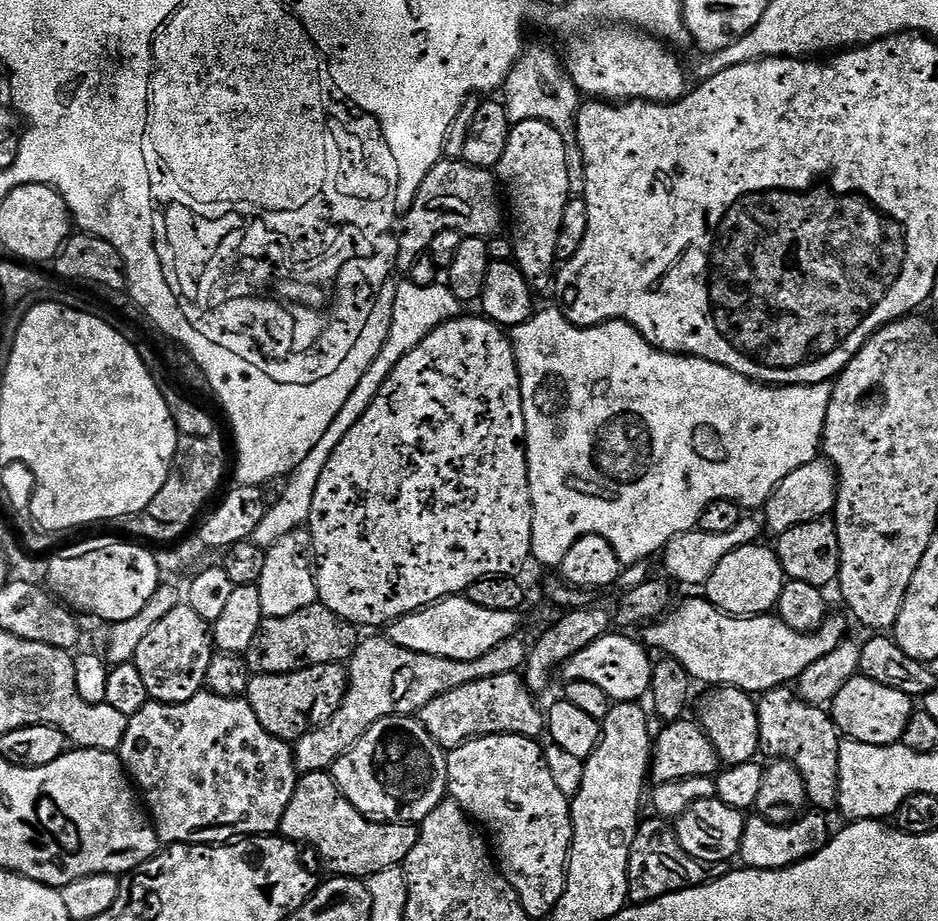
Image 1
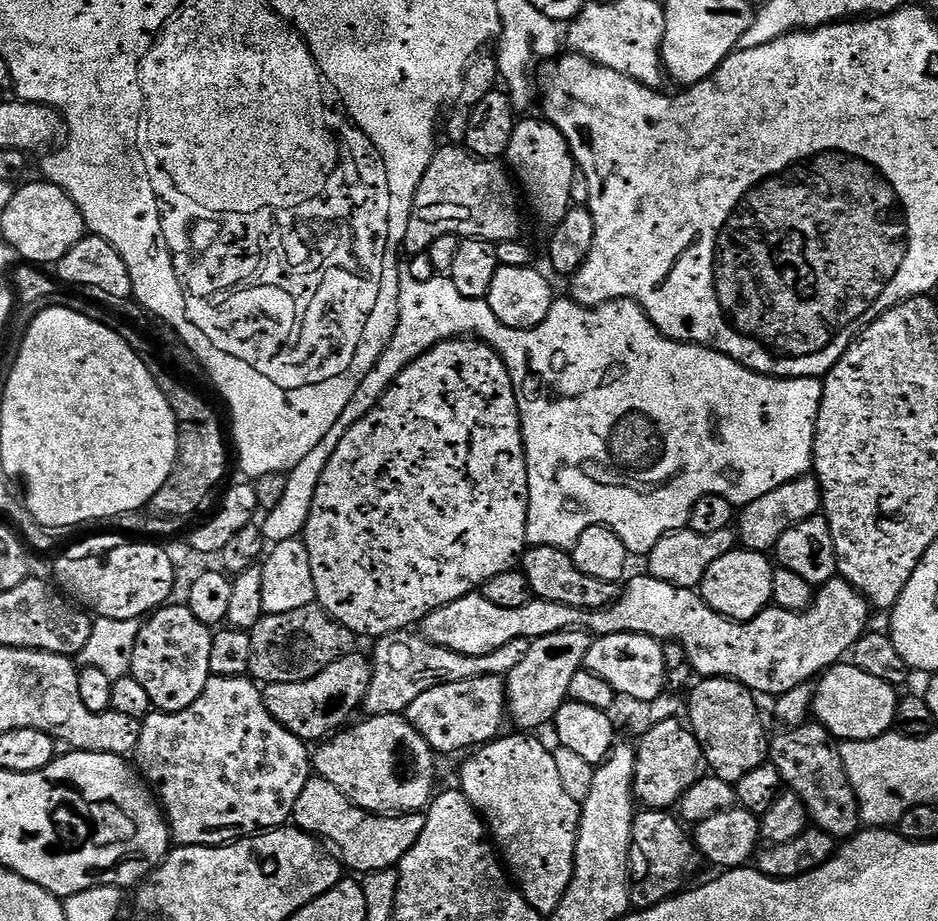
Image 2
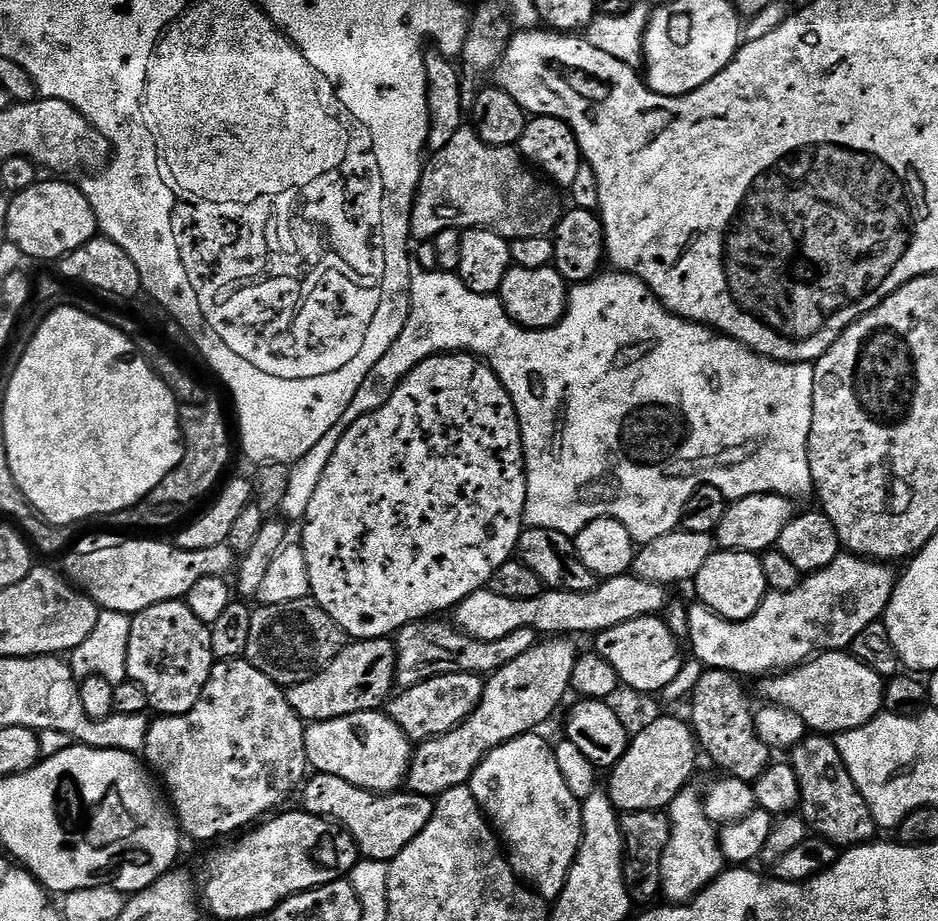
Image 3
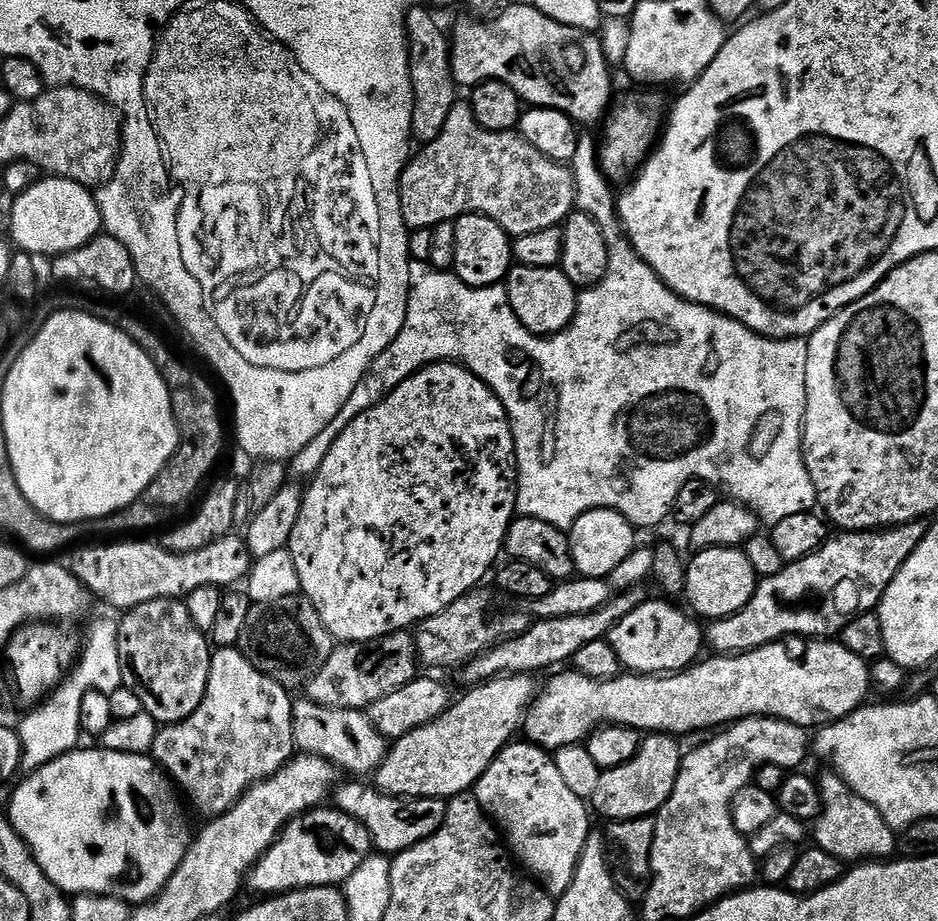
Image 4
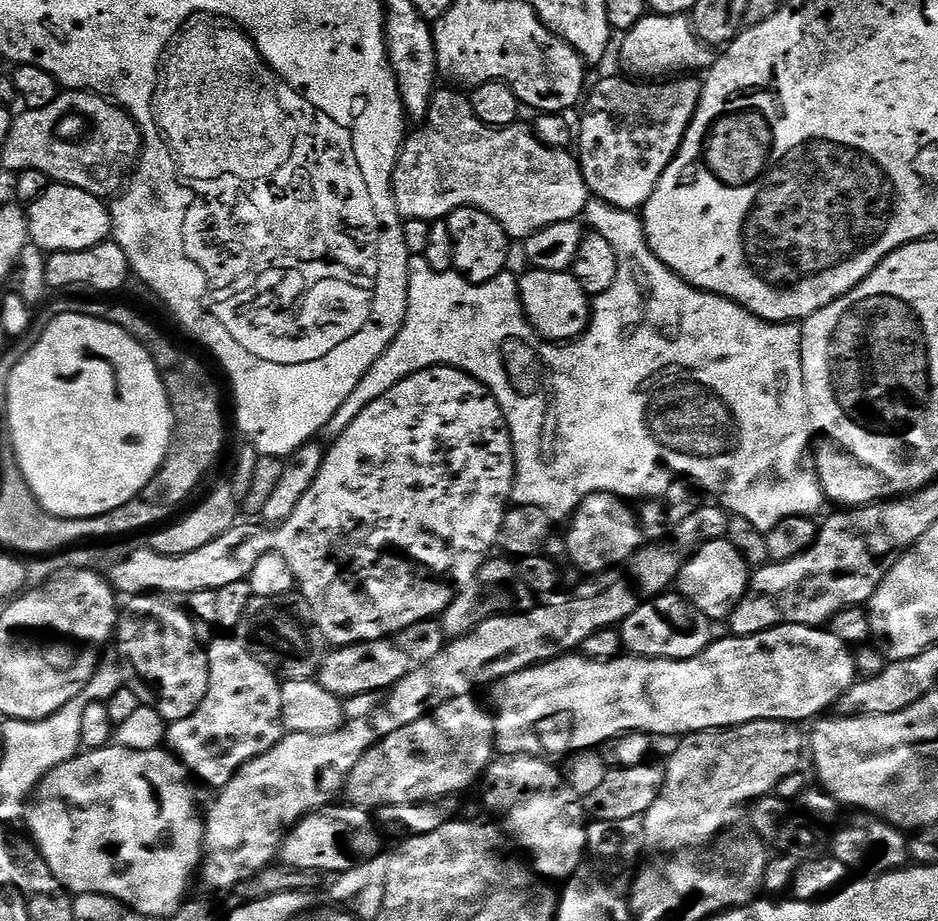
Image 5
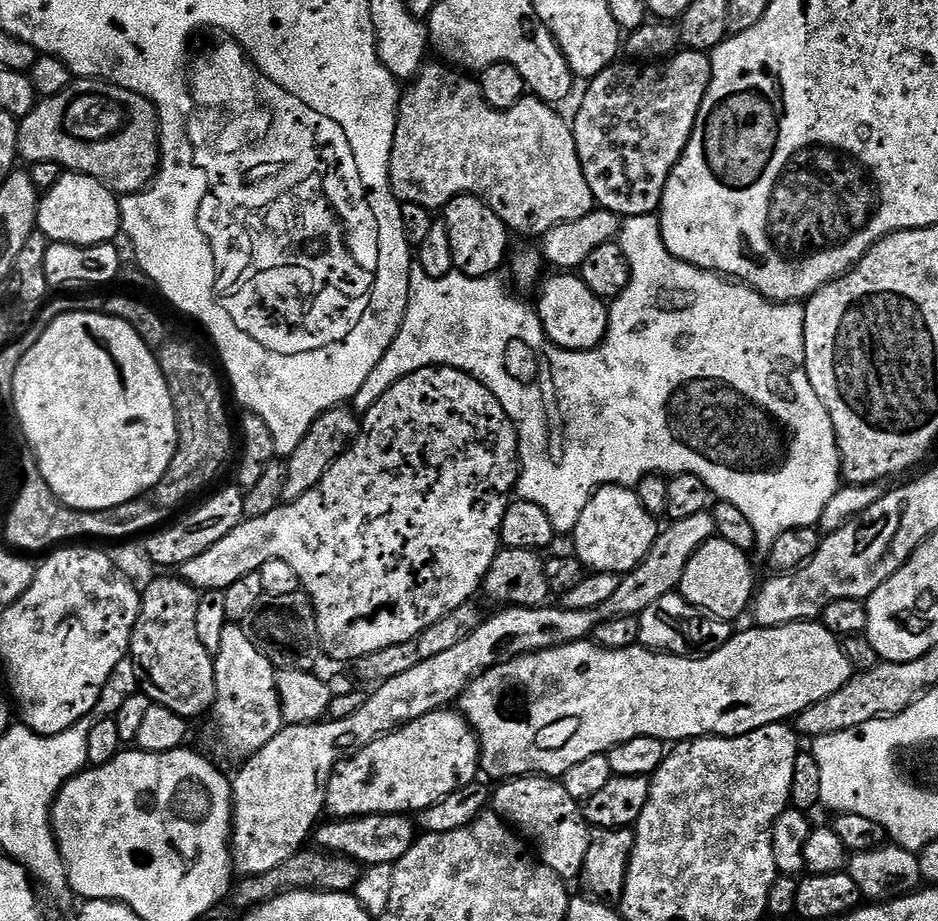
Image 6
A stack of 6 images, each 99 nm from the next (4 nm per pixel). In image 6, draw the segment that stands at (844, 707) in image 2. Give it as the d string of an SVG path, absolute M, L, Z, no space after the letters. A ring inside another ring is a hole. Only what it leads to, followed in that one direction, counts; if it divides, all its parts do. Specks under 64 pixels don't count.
M800 620L796 624L783 624L777 628L751 627L745 632L737 631L721 648L709 652L706 656L673 656L671 652L654 652L651 648L643 646L603 648L600 644L585 638L537 652L526 652L522 656L514 656L511 660L503 660L501 664L486 669L481 676L473 677L458 696L459 711L468 721L480 743L480 772L483 775L493 776L493 781L496 782L533 774L560 778L566 770L570 770L570 766L574 766L574 762L583 762L591 756L603 756L615 744L630 742L630 738L649 736L665 742L683 742L709 736L745 736L762 726L791 721L814 702L820 702L822 698L828 698L830 694L840 690L854 675L850 658L846 658L844 653L843 643L830 630L826 630L823 623Z

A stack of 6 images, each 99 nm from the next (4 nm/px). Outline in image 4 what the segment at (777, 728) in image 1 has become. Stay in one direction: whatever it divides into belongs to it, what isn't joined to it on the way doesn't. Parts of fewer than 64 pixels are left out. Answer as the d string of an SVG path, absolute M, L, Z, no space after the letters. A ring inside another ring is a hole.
M827 770L818 776L820 790L820 814L814 821L816 827L815 847L834 854L845 862L883 862L898 852L898 832L891 828L866 798L862 798L840 777L835 770Z

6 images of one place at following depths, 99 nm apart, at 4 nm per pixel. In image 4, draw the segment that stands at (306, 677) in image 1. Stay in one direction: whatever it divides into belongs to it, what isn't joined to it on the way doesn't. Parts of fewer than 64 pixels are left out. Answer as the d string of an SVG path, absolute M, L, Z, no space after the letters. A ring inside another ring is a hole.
M407 631L391 632L377 640L364 640L361 644L341 643L333 647L330 658L306 686L307 699L327 708L355 708L367 710L378 698L402 690L417 679L418 657L416 641Z

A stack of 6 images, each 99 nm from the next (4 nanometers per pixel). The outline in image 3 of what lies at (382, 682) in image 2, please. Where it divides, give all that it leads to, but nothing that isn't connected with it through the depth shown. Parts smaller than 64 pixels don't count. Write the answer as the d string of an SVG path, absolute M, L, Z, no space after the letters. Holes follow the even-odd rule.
M439 620L412 621L396 634L397 675L404 682L419 682L432 676L453 671L476 675L495 671L498 661L492 656L478 656L479 641L471 640Z

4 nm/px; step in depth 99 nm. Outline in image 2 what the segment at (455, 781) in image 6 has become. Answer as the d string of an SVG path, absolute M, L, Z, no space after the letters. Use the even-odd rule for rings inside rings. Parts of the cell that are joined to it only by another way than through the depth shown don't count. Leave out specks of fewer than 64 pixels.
M565 630L558 634L546 634L542 638L531 641L528 645L526 658L518 662L506 677L507 685L507 715L510 720L517 724L517 729L532 730L528 728L540 728L544 723L555 721L556 711L568 700L568 691L570 690L570 681L574 674L584 668L584 659L590 650L593 637L584 630Z

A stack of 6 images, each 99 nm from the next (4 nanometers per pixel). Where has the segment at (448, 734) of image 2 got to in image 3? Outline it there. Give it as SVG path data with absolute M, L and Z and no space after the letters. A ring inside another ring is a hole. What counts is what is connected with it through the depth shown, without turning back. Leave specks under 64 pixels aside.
M453 671L413 683L387 701L386 715L413 742L433 740L454 730L475 710L484 693L485 679L470 672ZM413 687L413 688L412 688ZM400 692L400 693L399 693Z

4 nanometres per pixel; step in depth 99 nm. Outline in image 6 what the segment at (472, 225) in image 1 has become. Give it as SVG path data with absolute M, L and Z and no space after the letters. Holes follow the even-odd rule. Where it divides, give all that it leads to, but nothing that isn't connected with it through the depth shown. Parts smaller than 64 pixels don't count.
M443 62L425 63L414 79L403 89L400 98L400 108L396 112L396 133L394 134L394 146L390 154L390 182L392 183L392 192L396 195L397 200L403 204L421 204L422 207L429 210L443 210L455 196L477 196L498 218L502 218L509 230L513 233L521 232L524 236L543 237L544 233L550 231L554 226L562 222L574 222L578 218L586 218L586 214L594 211L594 201L592 191L586 182L586 174L582 174L582 162L578 158L578 146L574 142L572 133L572 124L564 121L556 113L557 109L548 104L545 100L540 100L537 96L528 94L510 110L494 110L485 100L484 95L480 92L479 83L472 80L471 75L457 70Z

